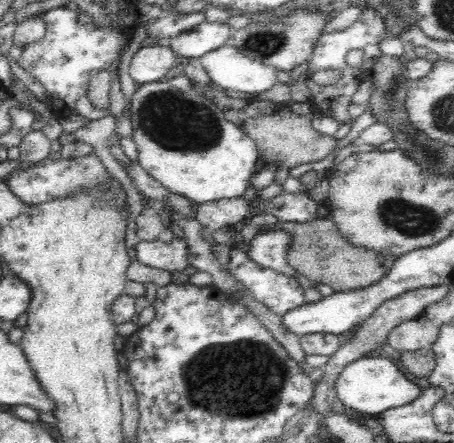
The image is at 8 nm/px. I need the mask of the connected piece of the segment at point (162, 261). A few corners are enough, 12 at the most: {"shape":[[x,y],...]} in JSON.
{"shape":[[186,239],[140,241],[141,265],[170,273],[188,269]]}

